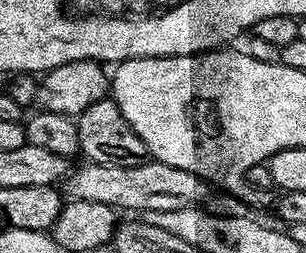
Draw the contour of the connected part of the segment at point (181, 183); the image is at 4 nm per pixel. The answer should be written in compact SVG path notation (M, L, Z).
M155 160L143 162L134 168L118 168L111 164L94 164L90 161L85 161L83 165L77 170L75 167L64 179L62 194L65 199L110 204L118 212L144 210L143 212L153 214L191 210L199 207L210 194L209 183L194 176L194 172L182 172L182 168L174 168L170 164L162 164Z

